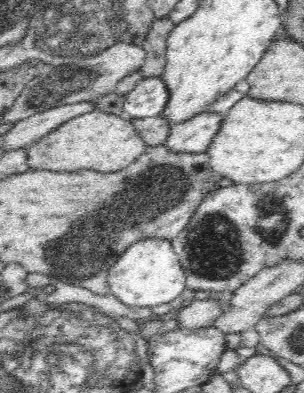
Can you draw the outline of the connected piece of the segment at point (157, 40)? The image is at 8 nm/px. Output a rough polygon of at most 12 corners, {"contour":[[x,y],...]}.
{"contour":[[155,18],[141,46],[143,78],[161,76],[175,27]]}

